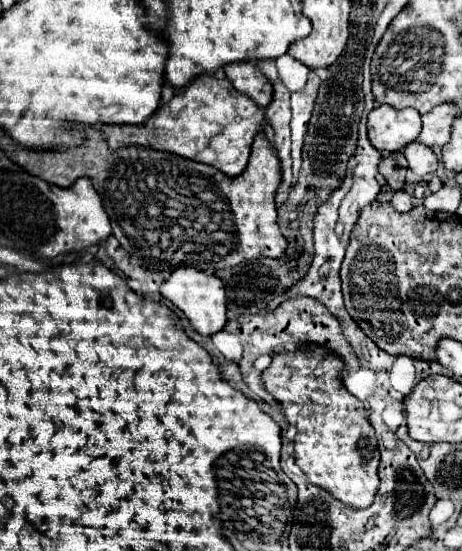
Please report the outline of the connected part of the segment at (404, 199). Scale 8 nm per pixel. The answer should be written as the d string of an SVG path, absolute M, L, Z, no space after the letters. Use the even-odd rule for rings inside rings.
M398 191L392 195L392 201L390 205L398 211L398 213L406 213L412 209L412 197L406 193L406 191Z

